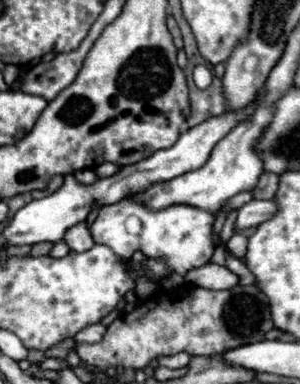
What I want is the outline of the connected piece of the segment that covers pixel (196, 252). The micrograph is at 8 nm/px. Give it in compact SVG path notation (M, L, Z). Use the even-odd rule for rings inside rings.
M119 201L99 209L97 219L91 225L95 243L111 247L121 259L131 259L135 251L143 251L145 257L163 257L171 271L185 275L189 269L205 265L215 249L213 243L215 215L189 205L173 205L163 211L147 211L141 203Z

